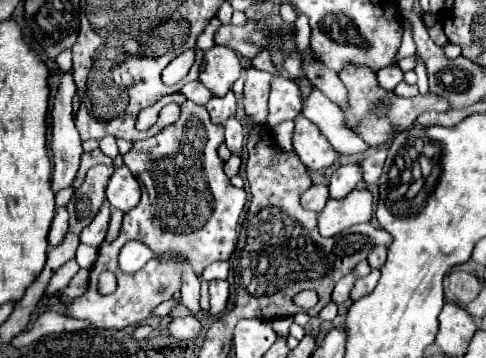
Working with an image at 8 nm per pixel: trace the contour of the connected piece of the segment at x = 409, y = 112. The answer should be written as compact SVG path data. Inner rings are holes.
M347 66L339 76L349 92L349 106L351 108L349 108L349 112L345 112L345 118L347 118L349 126L353 126L359 132L359 136L367 142L367 146L387 144L393 136L407 130L417 120L417 116L425 110L435 110L435 112L451 110L447 100L443 100L441 96L435 96L431 92L419 94L413 98L401 98L401 96L395 96L393 92L379 88L375 72L371 72L369 68Z

